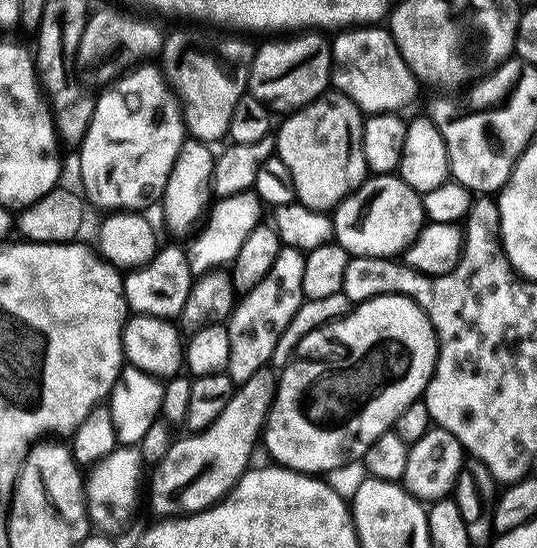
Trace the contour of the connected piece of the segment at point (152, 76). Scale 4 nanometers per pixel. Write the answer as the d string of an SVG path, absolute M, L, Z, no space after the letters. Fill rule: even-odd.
M137 65L119 76L101 95L95 96L94 117L86 129L86 137L78 145L80 151L80 183L87 202L105 207L105 212L143 212L154 203L159 204L166 189L167 178L174 159L186 138L182 108L164 72L159 66Z

